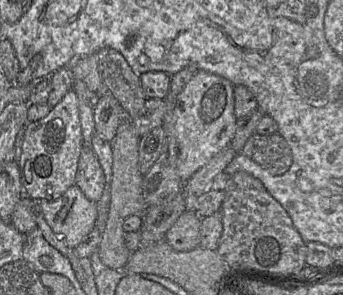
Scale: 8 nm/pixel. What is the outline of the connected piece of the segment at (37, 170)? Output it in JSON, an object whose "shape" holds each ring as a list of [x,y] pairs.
{"shape":[[[73,89],[42,119],[26,126],[22,150],[18,159],[23,192],[32,200],[55,201],[75,184],[83,137],[78,98]]]}

